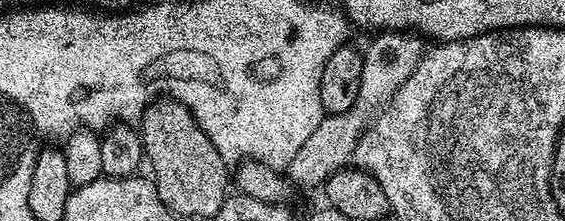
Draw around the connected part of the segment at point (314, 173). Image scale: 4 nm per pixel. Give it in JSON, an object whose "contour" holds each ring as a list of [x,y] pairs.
{"contour":[[[387,30],[374,36],[370,47],[365,47],[360,72],[360,92],[356,96],[356,104],[348,112],[340,112],[323,117],[320,128],[308,136],[308,140],[296,156],[292,156],[288,167],[288,178],[295,187],[321,187],[327,178],[343,169],[353,159],[354,149],[367,126],[374,121],[376,115],[390,101],[392,95],[404,84],[408,76],[418,67],[424,53],[423,39],[414,32]]]}

